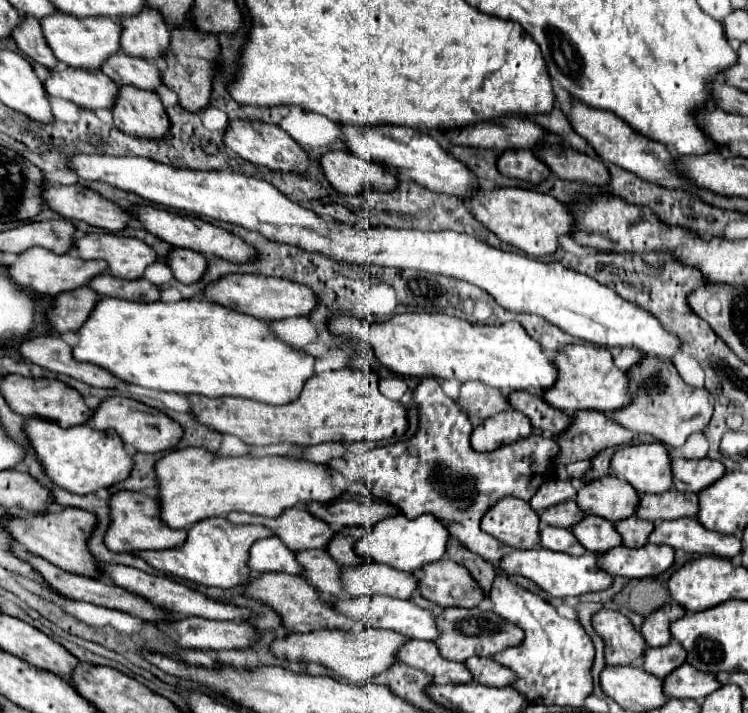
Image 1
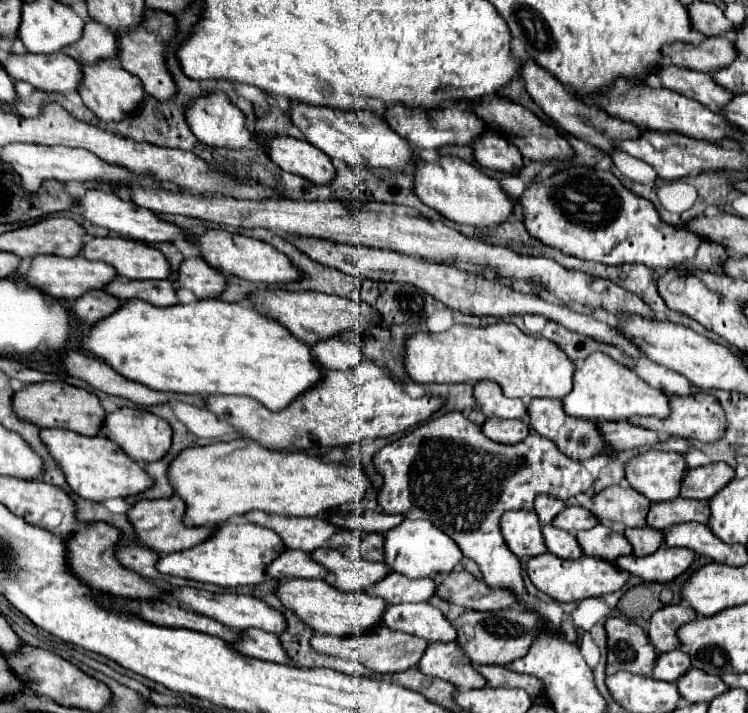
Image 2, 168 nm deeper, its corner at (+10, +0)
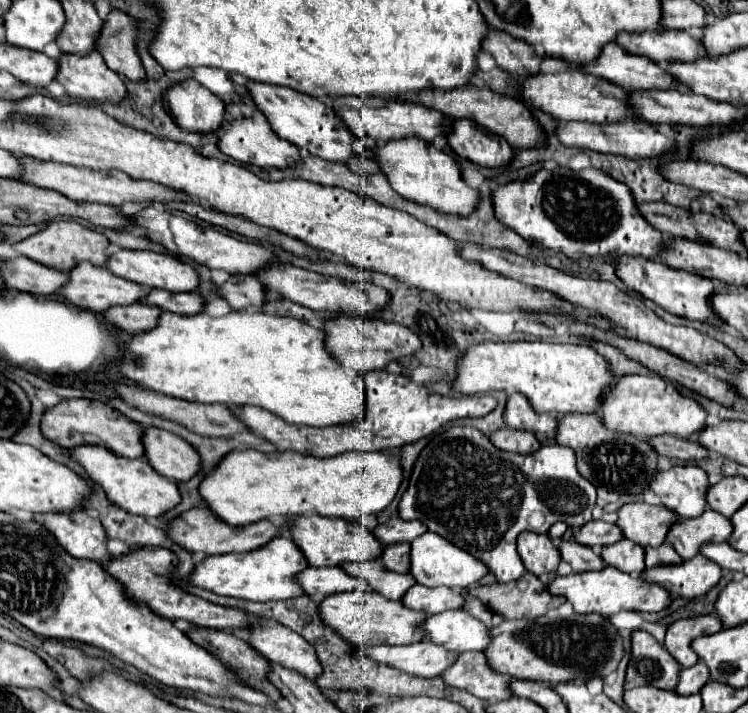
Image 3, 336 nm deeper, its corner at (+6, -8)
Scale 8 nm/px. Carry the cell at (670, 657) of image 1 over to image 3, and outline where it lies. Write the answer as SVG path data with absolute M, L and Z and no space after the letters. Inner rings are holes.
M698 661L694 667L680 671L680 683L678 683L678 687L676 687L676 693L680 693L680 695L700 693L700 689L702 689L708 681L710 681L710 671L708 671L706 663Z

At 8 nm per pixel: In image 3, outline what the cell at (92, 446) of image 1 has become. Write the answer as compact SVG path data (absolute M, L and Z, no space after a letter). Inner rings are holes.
M82 445L82 447L72 449L72 457L78 463L82 463L82 467L90 475L90 479L106 491L108 499L112 503L118 503L118 507L122 507L124 511L130 511L134 515L144 515L144 517L160 517L182 501L176 483L158 475L150 467L146 457L126 459L126 457L112 455L104 447L94 447L94 445Z

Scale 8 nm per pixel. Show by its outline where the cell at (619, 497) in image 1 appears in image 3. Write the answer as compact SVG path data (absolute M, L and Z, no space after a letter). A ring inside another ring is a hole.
M630 503L618 511L618 527L622 527L624 537L642 547L662 545L678 519L674 511L648 503Z

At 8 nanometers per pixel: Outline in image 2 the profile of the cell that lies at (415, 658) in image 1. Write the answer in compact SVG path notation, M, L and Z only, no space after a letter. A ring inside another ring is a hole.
M454 641L450 643L428 643L424 655L418 661L420 673L438 677L452 683L456 689L478 689L484 687L484 677L472 667L472 663L458 651Z

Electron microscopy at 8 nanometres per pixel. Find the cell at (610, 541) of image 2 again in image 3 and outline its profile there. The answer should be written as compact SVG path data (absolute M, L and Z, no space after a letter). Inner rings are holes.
M622 539L622 543L614 543L606 549L602 549L602 559L624 571L624 573L630 573L630 575L640 575L646 567L644 567L644 547L628 541L628 539Z

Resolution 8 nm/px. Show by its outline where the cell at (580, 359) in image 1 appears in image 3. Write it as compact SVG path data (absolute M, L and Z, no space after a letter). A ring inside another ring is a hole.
M626 375L614 383L614 387L606 393L602 401L602 415L606 427L618 433L630 433L640 437L656 437L656 435L676 435L684 439L692 439L706 429L708 411L692 399L684 397L674 383L662 379L660 375Z

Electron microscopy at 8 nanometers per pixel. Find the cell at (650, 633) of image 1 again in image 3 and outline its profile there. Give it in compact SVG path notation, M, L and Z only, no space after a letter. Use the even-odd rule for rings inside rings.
M700 615L692 619L680 619L668 627L666 633L666 649L670 655L684 667L694 667L698 663L698 655L692 651L692 641L702 635L718 633L724 625L718 615Z

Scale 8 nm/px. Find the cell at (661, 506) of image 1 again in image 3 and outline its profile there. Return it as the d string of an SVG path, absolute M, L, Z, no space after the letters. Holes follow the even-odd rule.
M706 509L698 519L682 519L672 529L666 541L680 553L682 559L692 559L704 543L724 543L732 535L732 521L712 509Z

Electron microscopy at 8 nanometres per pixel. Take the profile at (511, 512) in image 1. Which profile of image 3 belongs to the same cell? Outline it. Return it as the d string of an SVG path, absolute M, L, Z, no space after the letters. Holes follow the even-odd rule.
M522 533L518 537L518 553L524 561L524 567L534 573L556 573L562 557L560 551L552 545L552 539L548 535L538 535L538 533Z

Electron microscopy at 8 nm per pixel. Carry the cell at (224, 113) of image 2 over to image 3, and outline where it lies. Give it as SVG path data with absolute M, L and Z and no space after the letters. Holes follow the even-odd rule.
M194 79L168 87L164 101L172 119L186 131L218 131L224 121L224 101Z

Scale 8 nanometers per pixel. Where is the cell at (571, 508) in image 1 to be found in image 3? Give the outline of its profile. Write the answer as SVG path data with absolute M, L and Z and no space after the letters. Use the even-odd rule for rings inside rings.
M590 521L582 529L574 531L574 539L582 545L600 549L600 547L606 547L624 539L624 535L618 525L610 525L606 521Z

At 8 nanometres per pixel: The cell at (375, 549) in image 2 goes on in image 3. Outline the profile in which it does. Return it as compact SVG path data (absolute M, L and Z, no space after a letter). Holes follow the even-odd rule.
M394 543L384 549L382 555L384 567L390 567L390 571L408 573L410 571L410 543Z

